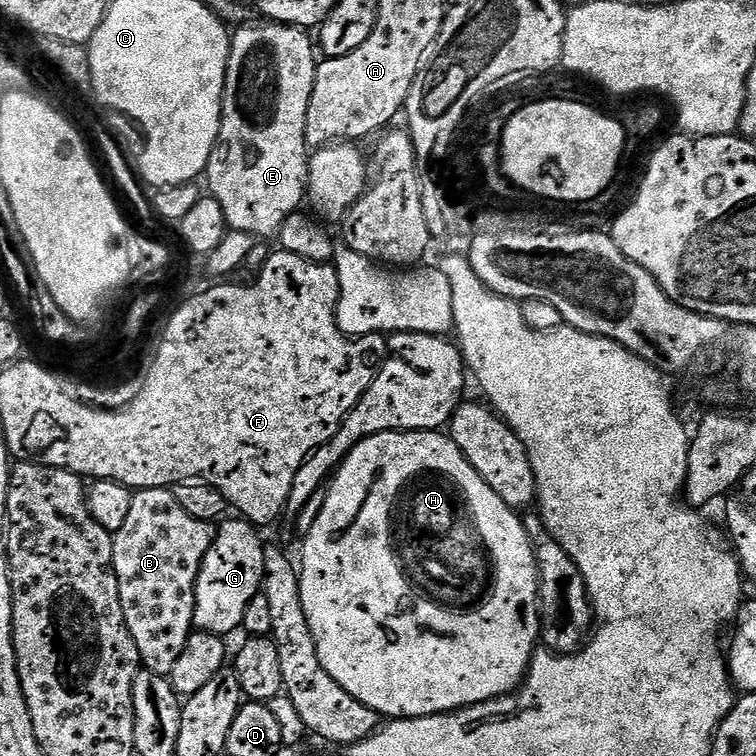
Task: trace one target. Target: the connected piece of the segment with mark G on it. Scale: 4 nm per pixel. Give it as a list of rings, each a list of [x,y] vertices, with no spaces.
[[[225,519],[217,527],[214,542],[198,570],[194,590],[193,625],[199,631],[225,638],[241,627],[250,598],[261,595],[264,578],[265,541],[260,541],[256,533],[259,531],[247,519],[235,519]]]

